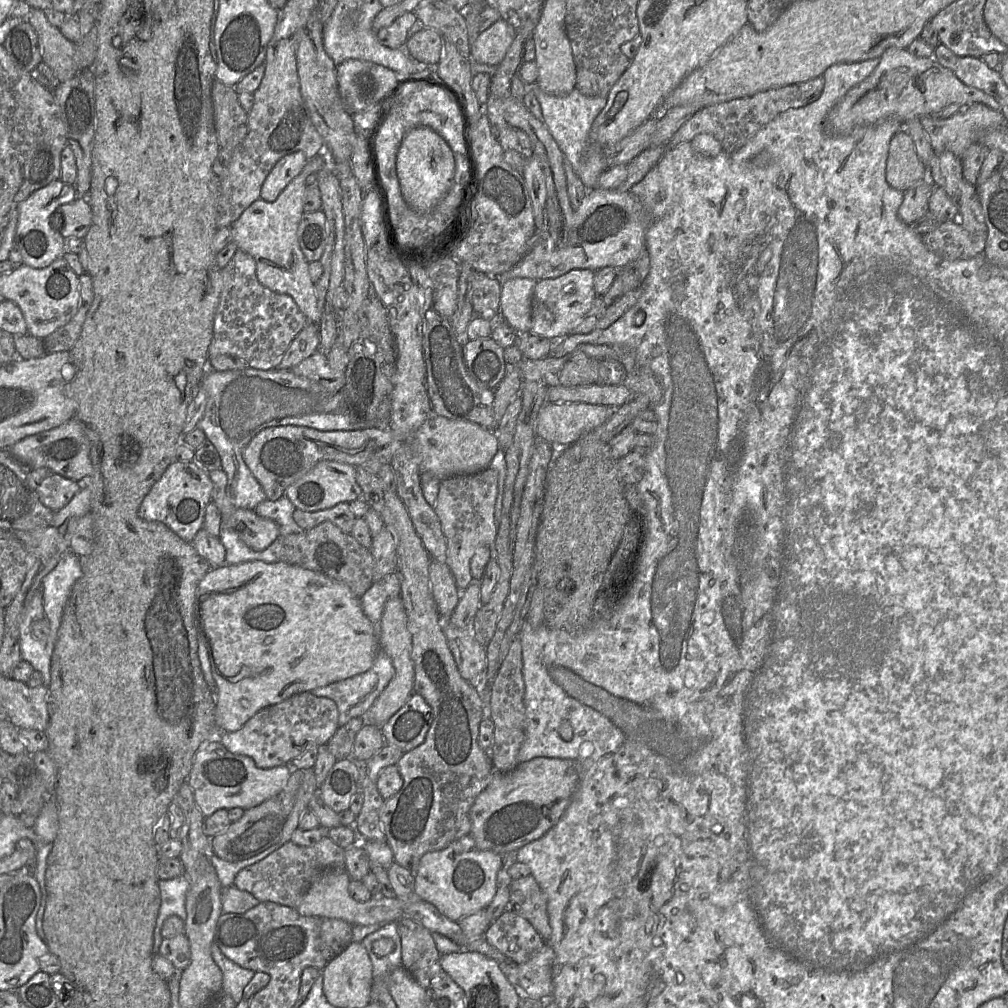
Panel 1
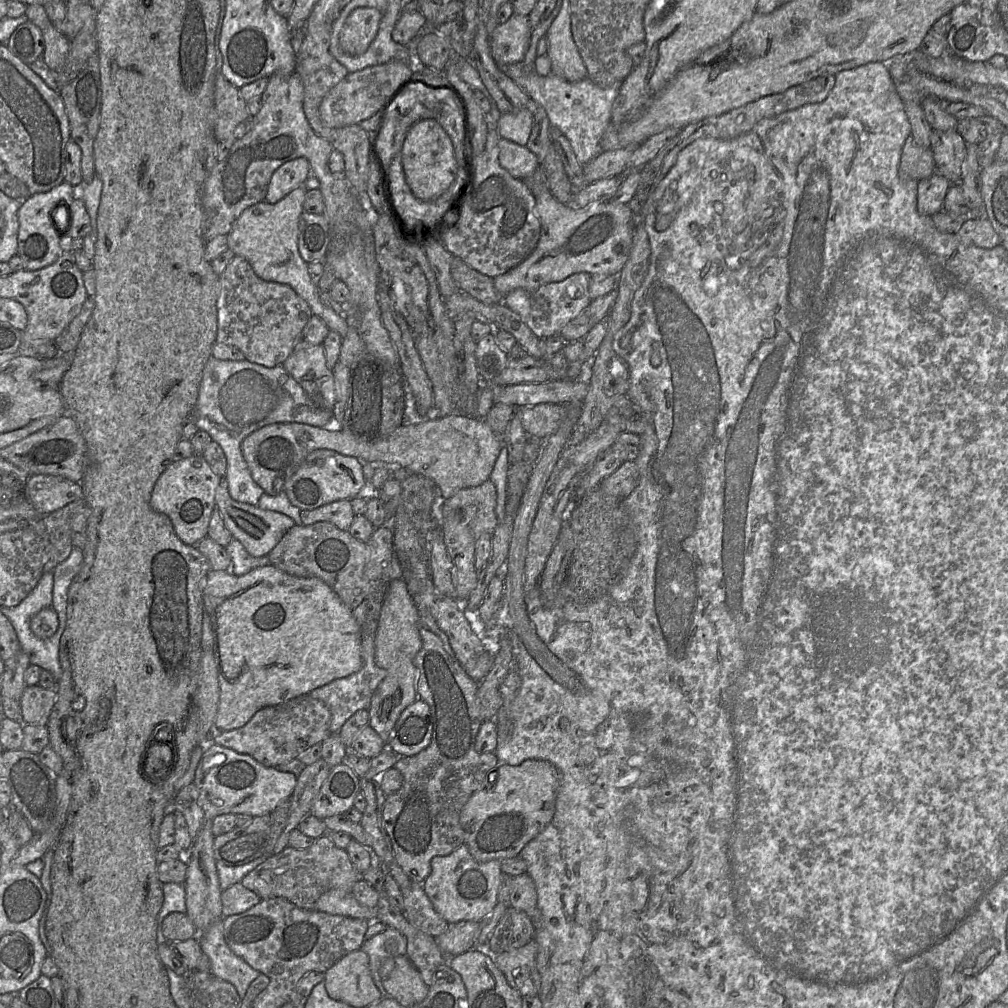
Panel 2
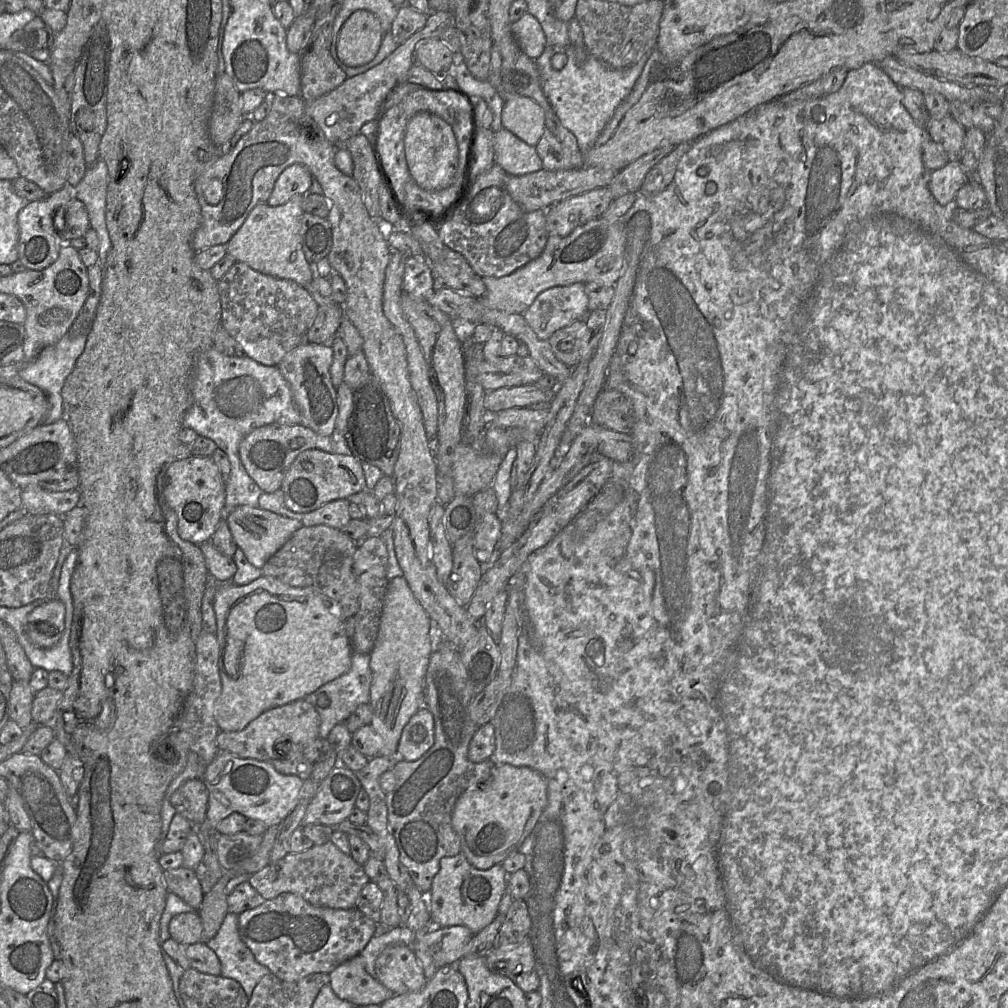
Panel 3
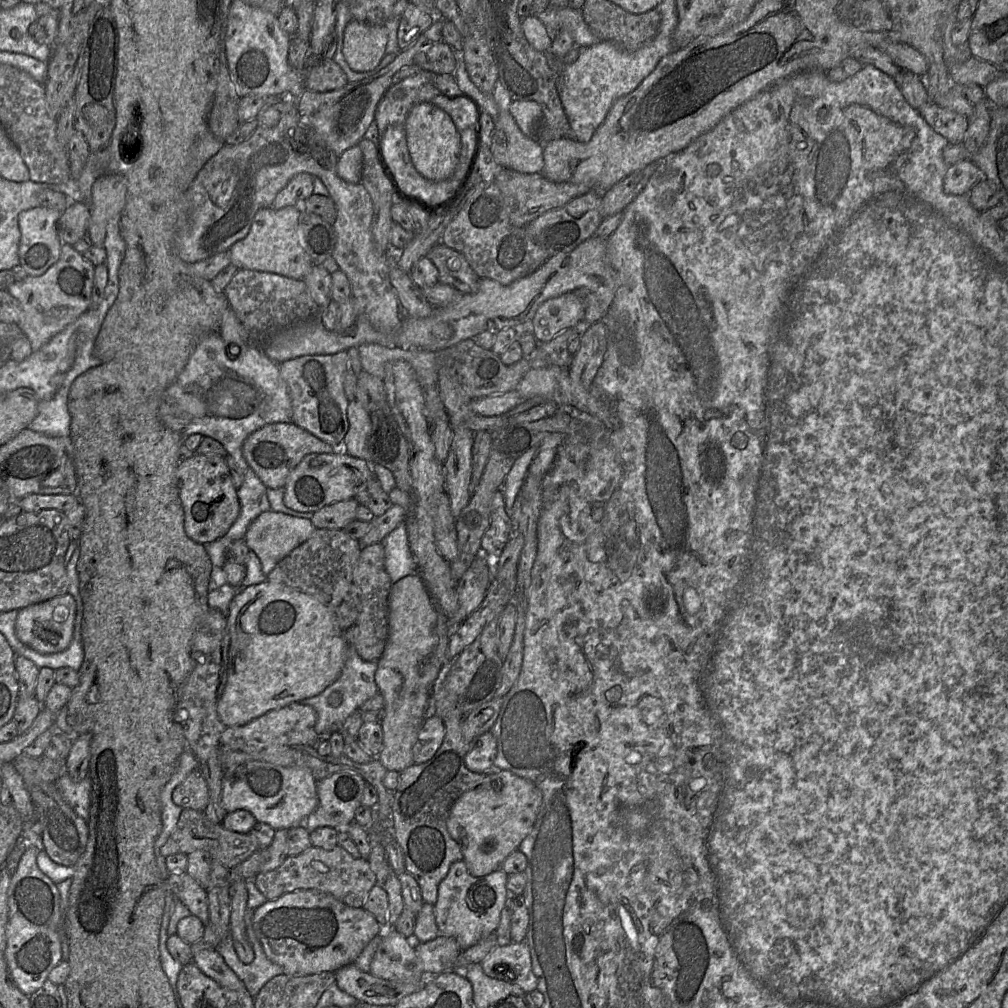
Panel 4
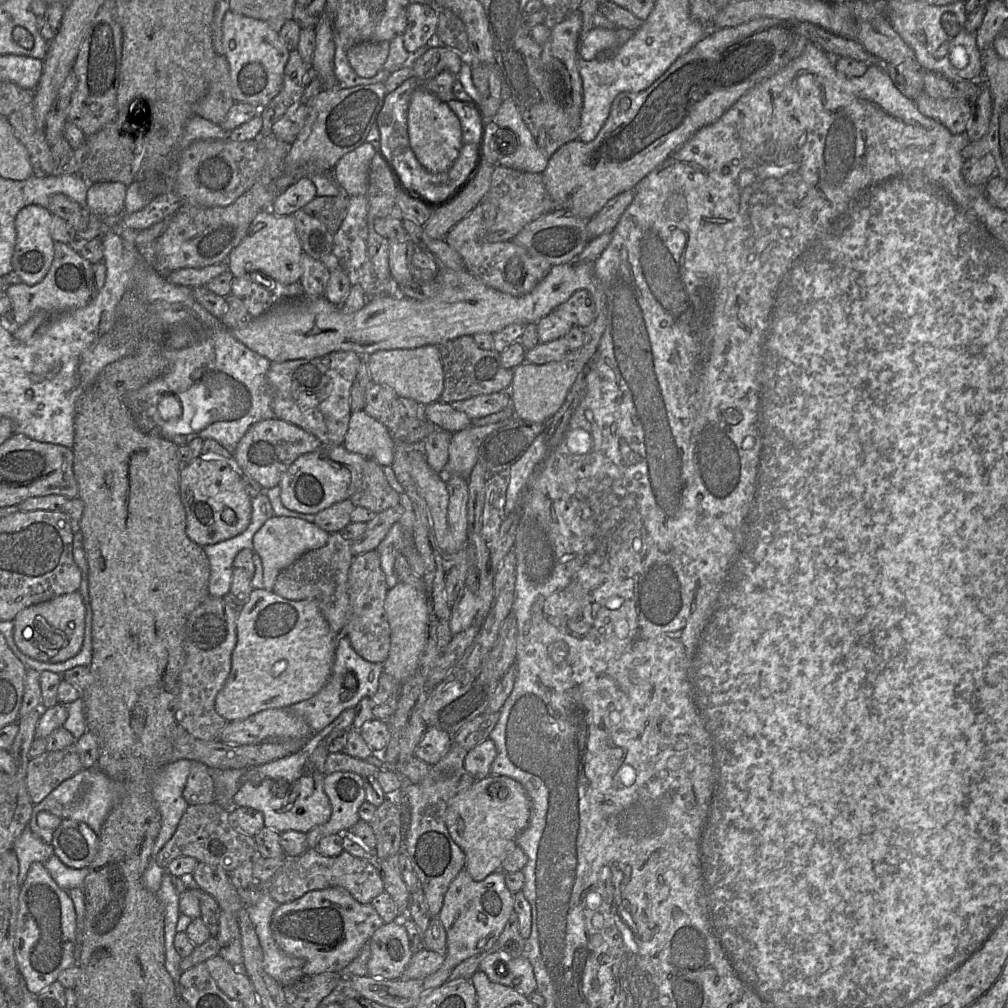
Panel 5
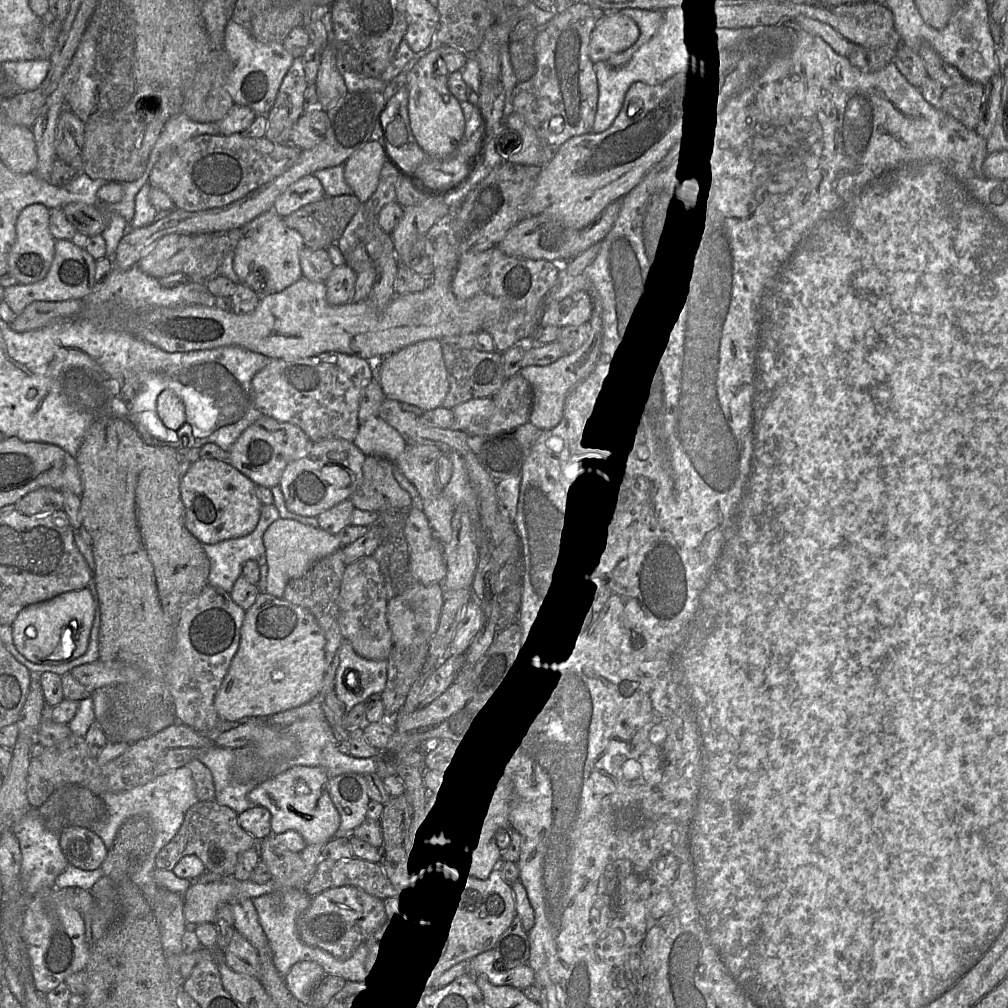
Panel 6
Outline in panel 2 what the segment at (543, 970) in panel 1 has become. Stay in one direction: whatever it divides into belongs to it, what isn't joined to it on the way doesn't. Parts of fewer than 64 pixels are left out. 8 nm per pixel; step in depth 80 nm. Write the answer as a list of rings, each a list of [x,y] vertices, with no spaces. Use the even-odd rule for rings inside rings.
[[[531,940],[521,948],[493,955],[493,961],[507,983],[522,997],[538,996],[541,978],[536,967],[537,943]]]

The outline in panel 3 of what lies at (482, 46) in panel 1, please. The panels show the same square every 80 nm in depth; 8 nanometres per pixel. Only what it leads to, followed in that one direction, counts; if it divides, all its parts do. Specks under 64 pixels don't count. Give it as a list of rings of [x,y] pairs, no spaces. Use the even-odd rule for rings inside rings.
[[[526,12],[511,24],[511,32],[519,48],[530,58],[536,59],[546,48],[546,36],[539,21]]]

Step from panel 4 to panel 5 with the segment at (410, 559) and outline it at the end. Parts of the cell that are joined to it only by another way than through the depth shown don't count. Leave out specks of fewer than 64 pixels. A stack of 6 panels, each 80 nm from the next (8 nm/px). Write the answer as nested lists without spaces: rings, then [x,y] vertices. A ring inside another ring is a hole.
[[[395,523],[376,549],[380,556],[381,569],[385,575],[388,590],[398,583],[394,568],[398,554],[404,554],[405,532],[402,525]]]

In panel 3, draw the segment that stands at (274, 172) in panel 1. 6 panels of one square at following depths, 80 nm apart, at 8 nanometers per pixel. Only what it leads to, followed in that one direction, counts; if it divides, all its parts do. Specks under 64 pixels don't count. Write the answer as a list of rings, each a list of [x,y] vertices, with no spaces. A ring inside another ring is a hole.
[[[302,164],[288,166],[277,178],[267,201],[270,206],[287,203],[295,195],[306,195],[311,187],[313,176]]]

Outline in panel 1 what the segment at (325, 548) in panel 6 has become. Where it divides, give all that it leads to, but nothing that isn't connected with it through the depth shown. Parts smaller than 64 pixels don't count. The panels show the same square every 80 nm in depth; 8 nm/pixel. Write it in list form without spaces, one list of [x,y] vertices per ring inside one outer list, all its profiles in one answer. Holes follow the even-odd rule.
[[[222,469],[209,472],[213,483],[211,501],[213,501],[220,512],[223,525],[235,531],[238,537],[251,549],[261,551],[271,545],[279,535],[278,524],[267,518],[258,516],[254,510],[235,507],[226,495],[227,476]]]

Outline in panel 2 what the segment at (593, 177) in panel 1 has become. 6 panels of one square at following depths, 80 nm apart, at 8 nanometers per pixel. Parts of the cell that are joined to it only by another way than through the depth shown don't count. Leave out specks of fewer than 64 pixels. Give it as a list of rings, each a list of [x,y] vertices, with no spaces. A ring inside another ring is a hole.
[[[521,63],[500,68],[531,100],[545,109],[551,126],[566,136],[583,167],[602,152],[601,141],[611,123],[612,106],[618,96],[619,86],[602,88],[587,77],[577,82],[569,82],[552,73],[540,76],[533,68],[530,73],[524,74]]]

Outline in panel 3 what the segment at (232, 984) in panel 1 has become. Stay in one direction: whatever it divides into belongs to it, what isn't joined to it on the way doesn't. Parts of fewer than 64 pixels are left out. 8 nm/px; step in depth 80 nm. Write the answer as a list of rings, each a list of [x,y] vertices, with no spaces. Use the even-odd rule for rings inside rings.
[[[227,913],[217,934],[206,945],[220,960],[220,975],[239,982],[250,997],[258,982],[270,974],[270,970],[256,961],[252,951],[242,941],[238,915]]]

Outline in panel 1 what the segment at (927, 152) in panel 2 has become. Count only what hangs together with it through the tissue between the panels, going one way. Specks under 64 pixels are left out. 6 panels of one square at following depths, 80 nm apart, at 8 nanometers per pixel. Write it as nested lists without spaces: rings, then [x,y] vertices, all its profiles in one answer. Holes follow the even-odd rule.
[[[905,129],[896,133],[889,145],[886,180],[894,189],[905,192],[927,180],[928,167],[918,157],[912,137]]]

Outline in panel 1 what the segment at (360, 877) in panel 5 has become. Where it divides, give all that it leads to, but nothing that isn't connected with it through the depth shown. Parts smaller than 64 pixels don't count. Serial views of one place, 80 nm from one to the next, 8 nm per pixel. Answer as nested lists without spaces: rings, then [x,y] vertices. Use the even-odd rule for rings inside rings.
[[[327,835],[313,846],[299,846],[291,840],[261,861],[242,869],[234,879],[233,886],[251,893],[260,903],[274,902],[297,908],[313,882],[325,871],[345,867],[345,850]]]

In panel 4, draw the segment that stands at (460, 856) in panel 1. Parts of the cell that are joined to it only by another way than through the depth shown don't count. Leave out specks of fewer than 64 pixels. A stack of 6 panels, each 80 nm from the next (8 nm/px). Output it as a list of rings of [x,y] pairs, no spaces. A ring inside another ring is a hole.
[[[463,859],[454,862],[439,884],[438,898],[433,905],[440,935],[455,938],[461,951],[494,937],[501,911],[510,895],[506,888],[507,877],[500,868],[483,877],[474,877],[468,872]]]

